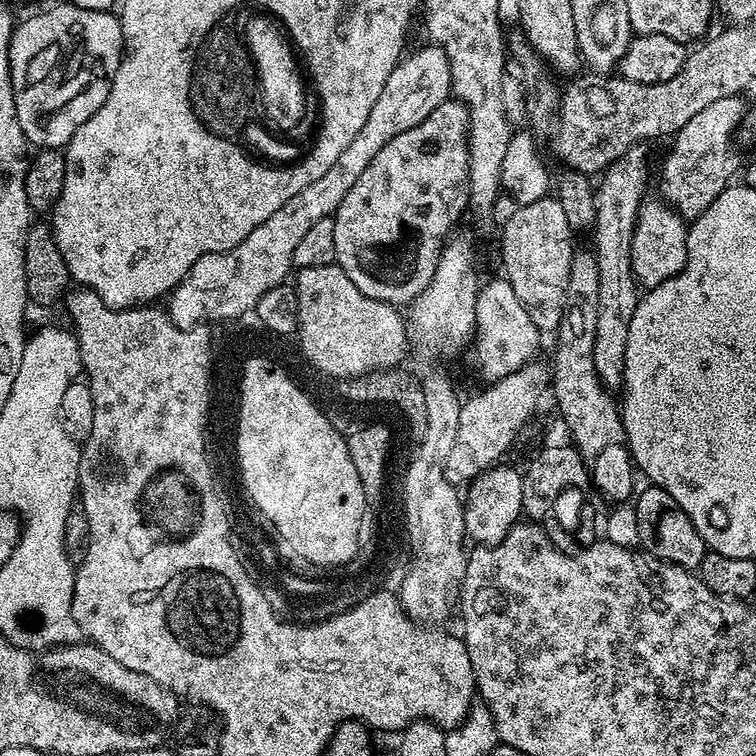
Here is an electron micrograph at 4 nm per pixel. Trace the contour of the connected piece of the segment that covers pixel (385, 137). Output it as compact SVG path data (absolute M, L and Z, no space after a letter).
M429 46L420 48L413 56L405 55L396 69L386 78L386 86L382 86L382 94L378 94L378 102L370 109L370 116L362 125L362 130L354 134L354 142L338 154L338 162L318 178L318 182L310 182L290 202L286 202L262 226L250 230L246 238L238 246L225 252L206 254L190 266L188 277L177 288L172 289L166 300L166 307L175 313L176 321L182 325L192 325L192 321L200 317L231 316L244 311L249 305L258 302L266 290L285 283L293 271L294 246L302 242L306 230L314 226L314 222L331 217L336 207L346 198L350 186L358 182L362 170L374 162L374 154L390 142L390 138L398 138L410 126L418 126L422 118L427 118L442 103L449 99L451 91L451 72L447 56L441 47Z

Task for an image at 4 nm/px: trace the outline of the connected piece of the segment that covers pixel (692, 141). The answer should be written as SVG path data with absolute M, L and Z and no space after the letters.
M740 96L718 98L706 110L694 114L686 126L675 133L671 141L672 149L664 156L664 165L660 168L660 192L665 204L674 212L679 212L685 221L691 222L718 198L733 183L732 175L742 168L740 156L732 145L732 135L744 123L746 104Z

